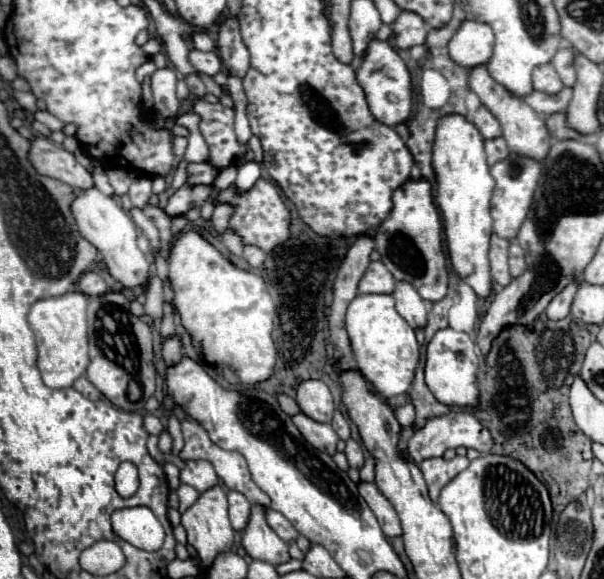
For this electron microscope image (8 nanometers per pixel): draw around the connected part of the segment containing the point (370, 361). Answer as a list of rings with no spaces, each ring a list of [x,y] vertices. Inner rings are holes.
[[[357,295],[347,307],[345,323],[355,361],[365,379],[373,383],[385,399],[407,393],[415,377],[419,345],[415,331],[395,311],[395,299],[391,295]]]

